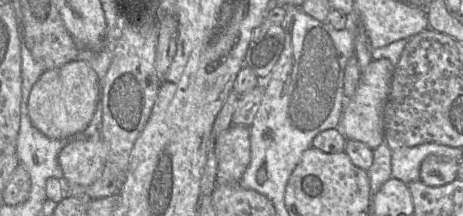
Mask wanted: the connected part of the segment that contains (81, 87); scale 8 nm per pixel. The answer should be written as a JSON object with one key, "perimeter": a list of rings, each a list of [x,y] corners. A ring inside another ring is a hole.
{"perimeter":[[[73,60],[45,70],[33,85],[28,97],[28,114],[32,125],[52,139],[65,139],[85,129],[98,101],[101,85],[96,72],[83,60]]]}

